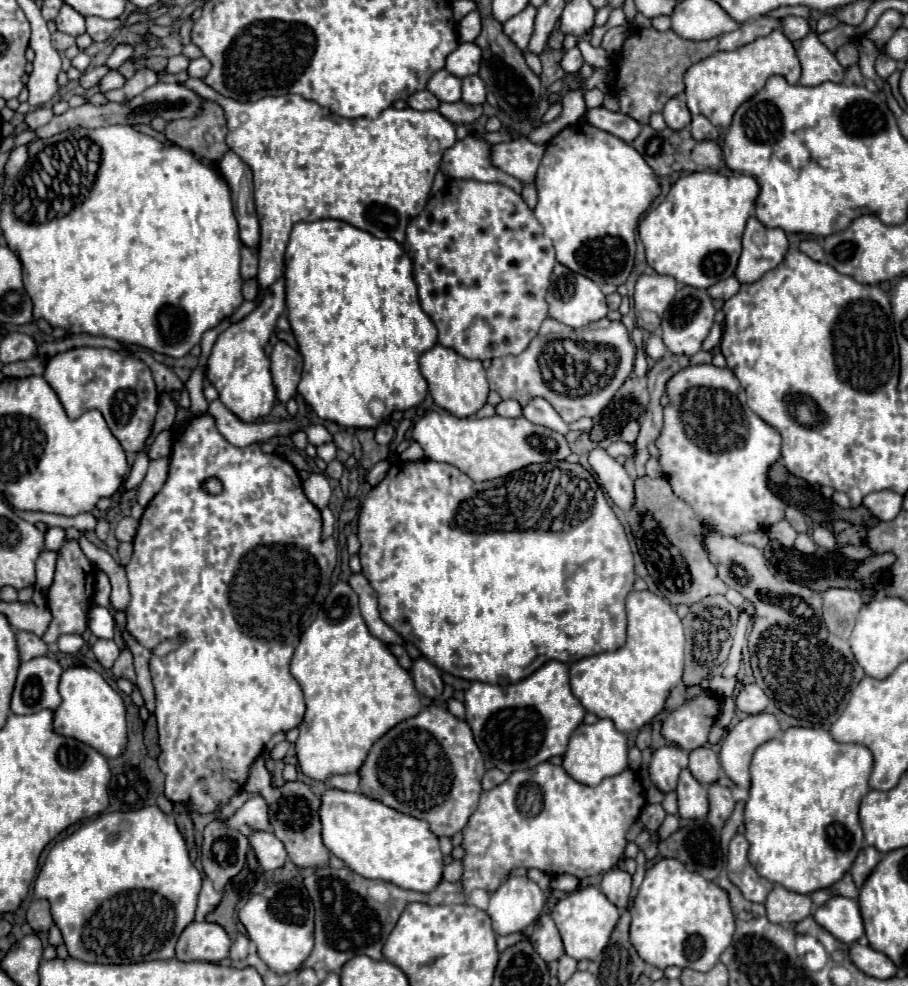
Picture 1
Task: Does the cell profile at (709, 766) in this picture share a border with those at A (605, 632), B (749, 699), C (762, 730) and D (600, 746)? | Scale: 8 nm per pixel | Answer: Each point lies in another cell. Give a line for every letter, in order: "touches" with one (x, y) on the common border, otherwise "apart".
A: apart
B: apart
C: touches (719, 760)
D: apart

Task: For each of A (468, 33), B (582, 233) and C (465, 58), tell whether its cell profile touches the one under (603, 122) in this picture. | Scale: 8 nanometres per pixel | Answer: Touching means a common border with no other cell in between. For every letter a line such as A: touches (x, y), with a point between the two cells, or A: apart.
A: apart
B: touches (607, 131)
C: apart

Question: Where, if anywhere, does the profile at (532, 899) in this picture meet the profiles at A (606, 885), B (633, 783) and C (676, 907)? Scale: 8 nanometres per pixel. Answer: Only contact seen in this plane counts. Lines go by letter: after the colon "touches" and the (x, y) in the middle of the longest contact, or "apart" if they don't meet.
A: apart
B: touches (500, 885)
C: apart

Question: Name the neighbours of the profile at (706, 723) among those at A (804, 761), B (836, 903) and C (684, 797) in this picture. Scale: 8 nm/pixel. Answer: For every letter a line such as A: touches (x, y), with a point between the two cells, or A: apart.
A: apart
B: apart
C: apart

